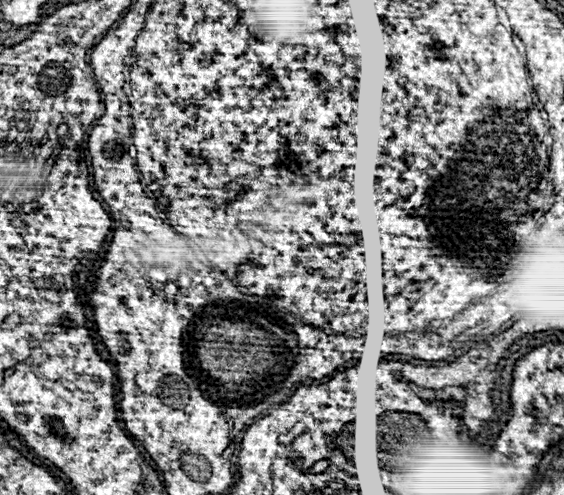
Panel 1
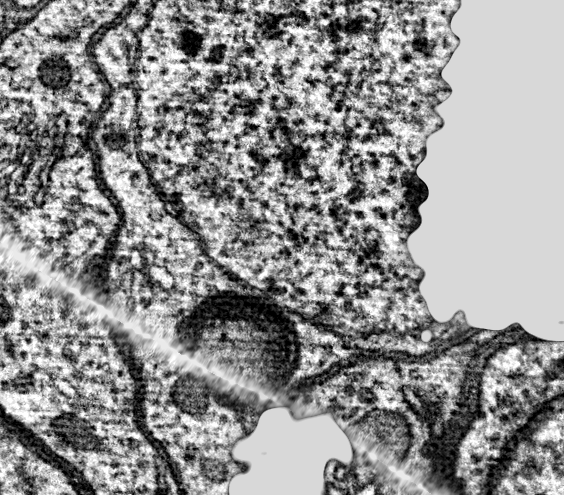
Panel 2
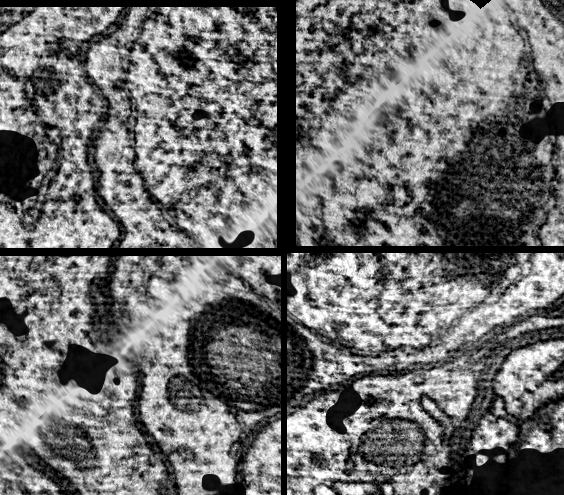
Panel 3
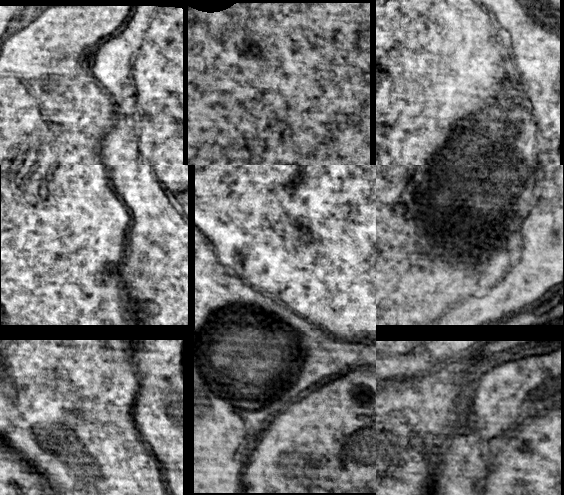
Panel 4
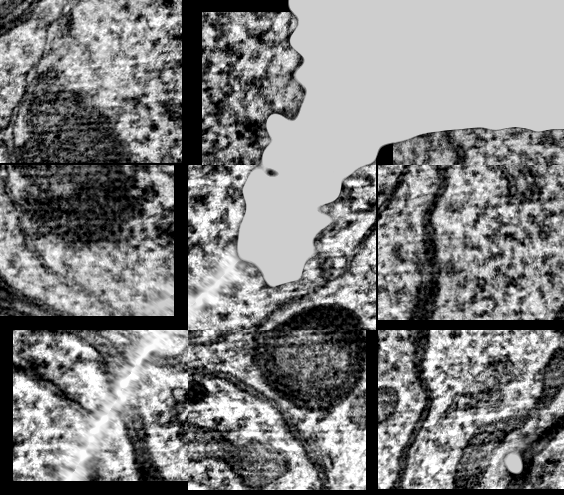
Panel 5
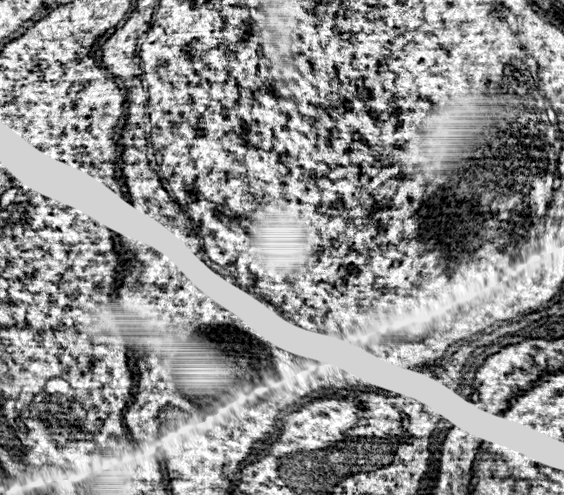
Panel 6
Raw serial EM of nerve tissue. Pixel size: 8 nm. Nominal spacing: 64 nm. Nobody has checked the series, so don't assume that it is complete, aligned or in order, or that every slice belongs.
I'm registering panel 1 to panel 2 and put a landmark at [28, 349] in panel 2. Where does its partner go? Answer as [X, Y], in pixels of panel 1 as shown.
[9, 340]

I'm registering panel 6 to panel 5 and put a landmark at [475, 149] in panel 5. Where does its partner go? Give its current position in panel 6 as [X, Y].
[94, 127]

